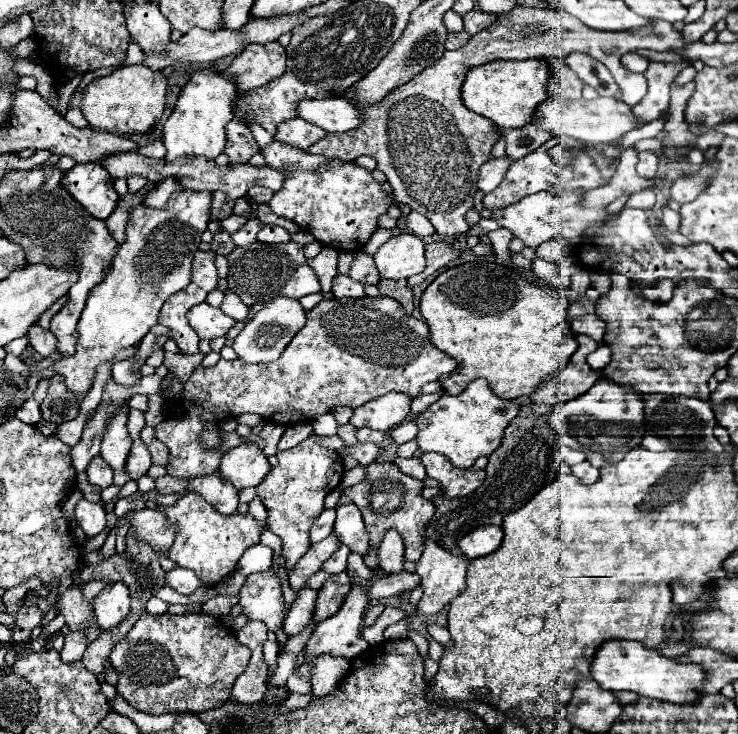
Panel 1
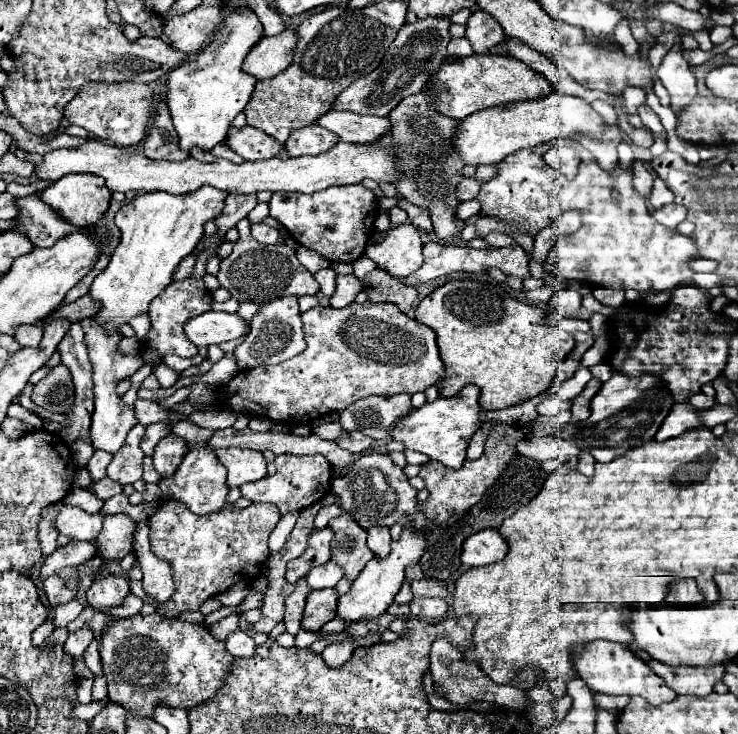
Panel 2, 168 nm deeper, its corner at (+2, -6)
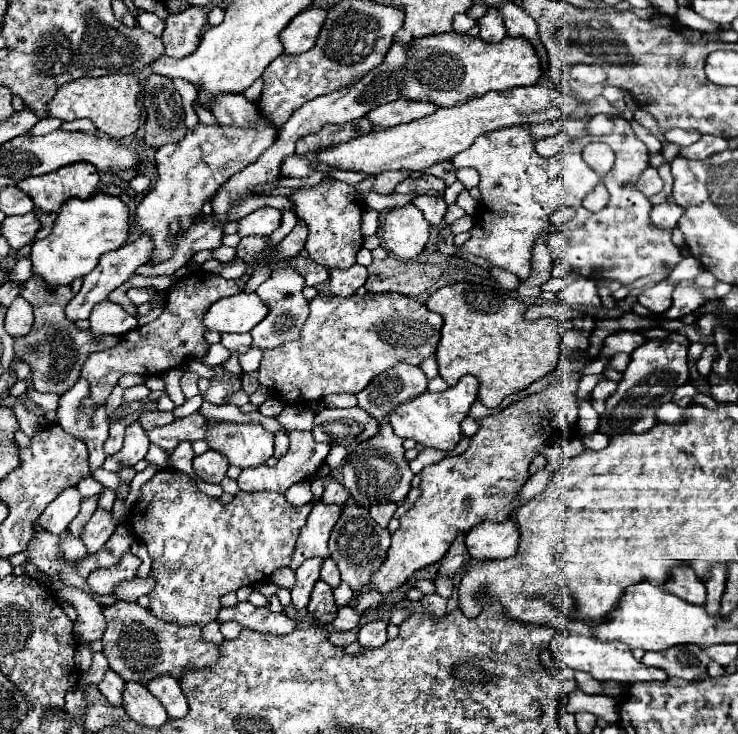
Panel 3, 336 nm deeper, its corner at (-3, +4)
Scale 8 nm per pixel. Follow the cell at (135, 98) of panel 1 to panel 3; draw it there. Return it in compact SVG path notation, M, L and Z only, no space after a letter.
M112 74L102 78L80 78L58 88L56 96L50 100L46 112L50 118L78 120L88 118L94 122L98 132L110 138L124 138L138 130L140 110L136 106L140 84L132 74Z

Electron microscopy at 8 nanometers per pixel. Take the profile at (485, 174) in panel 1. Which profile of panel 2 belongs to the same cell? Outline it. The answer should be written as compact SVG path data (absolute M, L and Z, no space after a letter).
M465 178L463 184L459 184L459 200L461 200L461 202L473 200L473 198L479 194L481 184L483 184L483 182L479 182L479 180L475 180L475 178Z

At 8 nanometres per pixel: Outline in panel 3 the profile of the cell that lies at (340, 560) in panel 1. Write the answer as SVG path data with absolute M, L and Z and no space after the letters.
M326 558L324 564L322 564L320 580L324 580L326 584L330 584L330 588L338 588L340 586L340 572L338 572L336 564L330 558Z

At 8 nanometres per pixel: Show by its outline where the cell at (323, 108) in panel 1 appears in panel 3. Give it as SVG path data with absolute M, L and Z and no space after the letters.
M400 98L380 108L374 108L372 112L368 112L368 118L372 118L372 124L376 124L376 128L390 128L390 126L398 126L398 124L406 124L406 122L430 116L438 108L440 106L432 102L412 102L412 100Z

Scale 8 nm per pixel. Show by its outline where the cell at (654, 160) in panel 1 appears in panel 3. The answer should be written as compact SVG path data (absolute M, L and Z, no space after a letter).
M648 166L648 168L640 174L636 186L638 186L638 190L640 190L644 196L650 198L650 196L654 196L654 194L658 194L658 192L662 190L662 178L658 176L658 170L656 170L656 168Z

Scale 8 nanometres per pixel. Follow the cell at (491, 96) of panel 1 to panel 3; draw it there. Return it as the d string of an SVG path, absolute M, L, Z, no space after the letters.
M448 32L418 38L410 42L410 46L408 64L404 64L406 76L400 86L400 96L408 100L428 100L448 108L464 104L490 90L532 86L540 78L540 60L526 38L508 36L498 44L490 44L468 34Z

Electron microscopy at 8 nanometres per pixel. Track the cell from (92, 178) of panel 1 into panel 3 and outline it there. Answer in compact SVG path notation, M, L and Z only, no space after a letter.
M76 162L44 176L26 178L16 186L32 198L36 208L44 212L60 212L60 206L68 198L90 198L98 184L98 170L92 168L92 164Z

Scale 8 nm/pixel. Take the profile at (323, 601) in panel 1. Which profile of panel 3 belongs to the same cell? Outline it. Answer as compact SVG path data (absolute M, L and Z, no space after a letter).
M318 582L310 594L308 602L308 612L322 624L330 624L338 612L338 606L334 604L332 588L326 582Z

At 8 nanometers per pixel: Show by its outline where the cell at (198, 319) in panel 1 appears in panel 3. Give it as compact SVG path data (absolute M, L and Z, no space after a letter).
M244 292L212 304L204 316L204 326L216 332L250 332L266 316L268 306L256 296L256 292Z

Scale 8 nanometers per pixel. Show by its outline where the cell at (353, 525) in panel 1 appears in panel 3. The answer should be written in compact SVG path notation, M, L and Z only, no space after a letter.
M346 504L340 520L332 528L328 548L330 548L330 558L336 562L342 574L342 582L346 582L352 588L352 592L358 594L370 588L372 576L378 572L382 562L386 560L386 554L390 548L390 532L386 528L380 528L368 516L368 510L364 506Z

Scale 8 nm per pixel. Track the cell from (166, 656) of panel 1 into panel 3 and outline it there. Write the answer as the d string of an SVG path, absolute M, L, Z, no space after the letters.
M116 602L108 608L104 608L104 620L106 620L106 632L102 638L102 646L104 646L104 656L108 658L110 668L122 676L124 682L140 682L140 684L148 684L148 680L160 676L160 674L170 674L174 678L180 678L182 668L204 668L204 666L212 666L212 662L216 662L218 656L218 646L216 644L208 644L202 642L202 628L180 628L174 624L166 624L162 620L158 620L156 616L152 616L150 610L142 608L138 602Z

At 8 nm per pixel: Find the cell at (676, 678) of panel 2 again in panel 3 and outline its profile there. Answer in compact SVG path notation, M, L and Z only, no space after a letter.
M680 644L664 652L646 652L642 662L646 666L662 668L668 676L694 680L696 676L706 674L706 664L710 662L710 658L694 644Z

